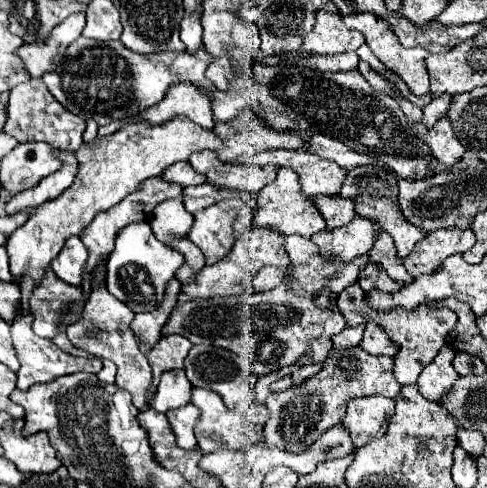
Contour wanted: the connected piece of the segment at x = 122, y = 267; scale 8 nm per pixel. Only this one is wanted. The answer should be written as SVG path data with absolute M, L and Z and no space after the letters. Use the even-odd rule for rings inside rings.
M150 222L142 224L130 224L122 228L116 236L116 248L108 258L108 278L106 288L112 296L116 296L120 302L124 302L132 312L150 312L162 304L164 288L170 278L174 278L176 270L184 264L184 256L162 244L152 228Z

